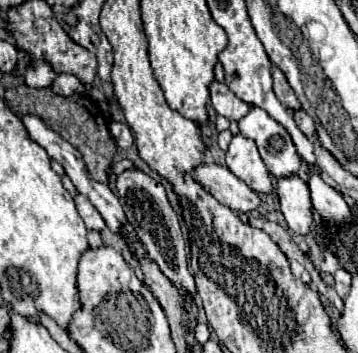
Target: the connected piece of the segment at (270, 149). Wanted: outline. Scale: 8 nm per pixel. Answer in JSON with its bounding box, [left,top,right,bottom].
[238,108,302,176]

